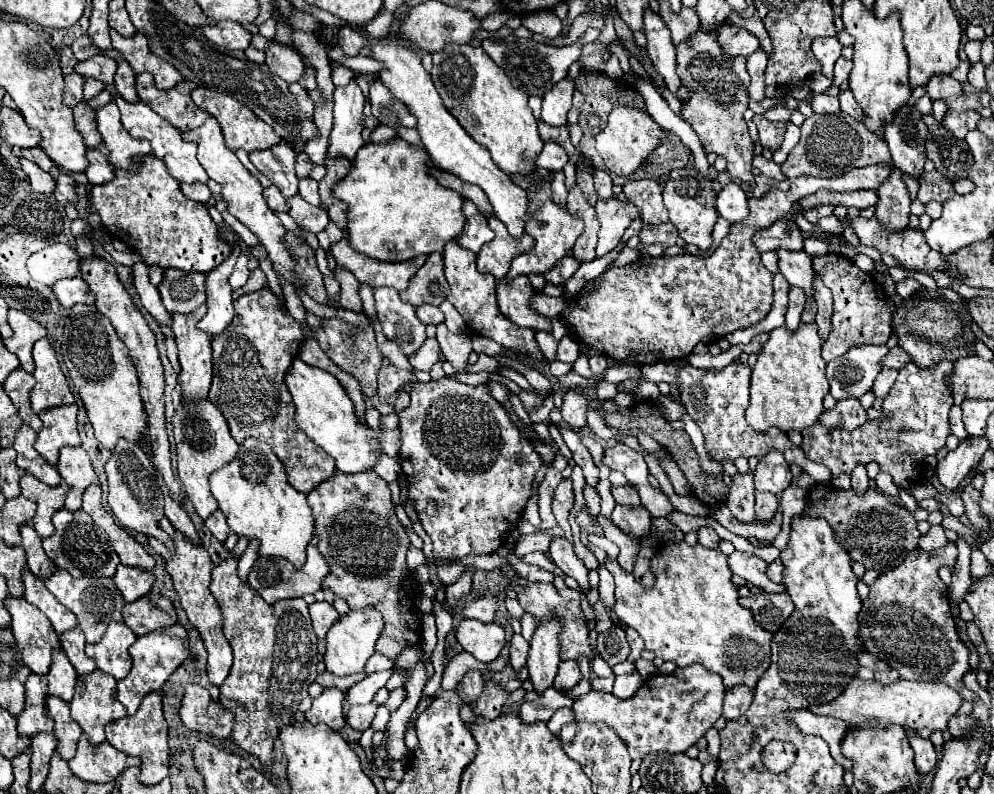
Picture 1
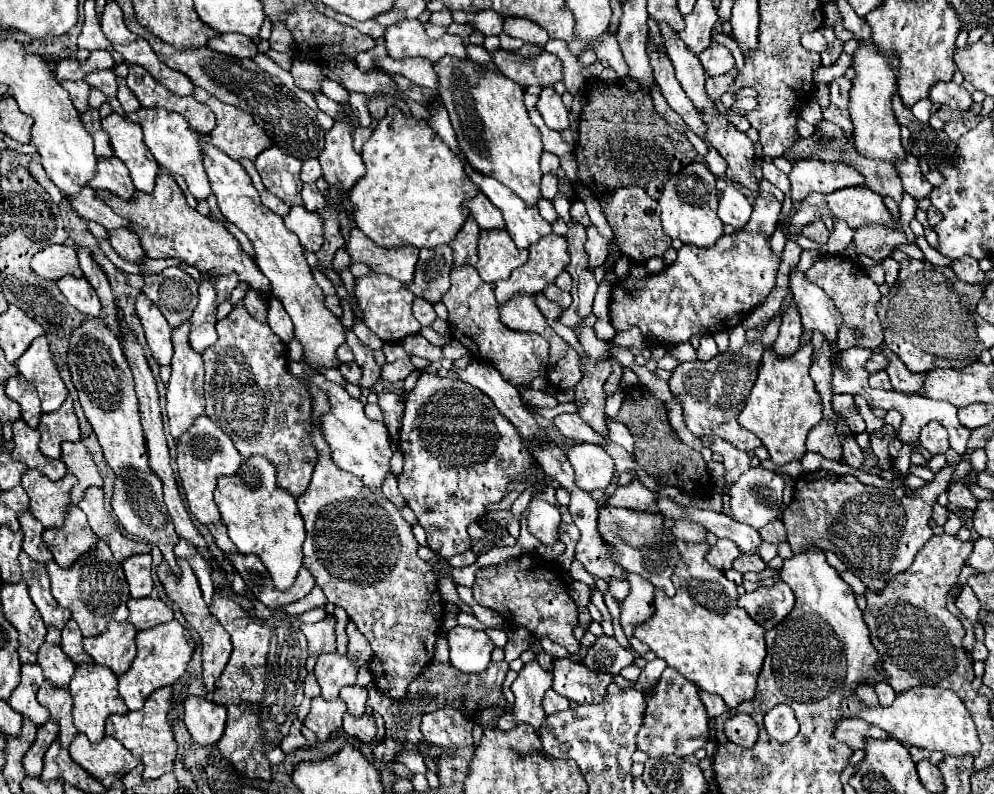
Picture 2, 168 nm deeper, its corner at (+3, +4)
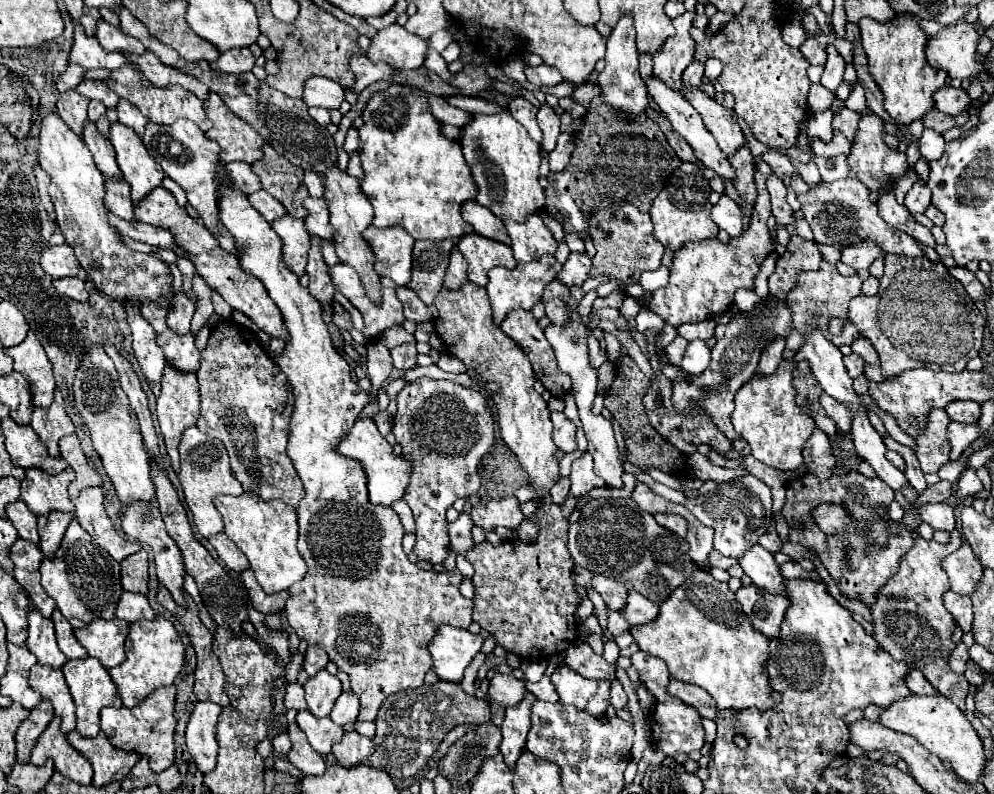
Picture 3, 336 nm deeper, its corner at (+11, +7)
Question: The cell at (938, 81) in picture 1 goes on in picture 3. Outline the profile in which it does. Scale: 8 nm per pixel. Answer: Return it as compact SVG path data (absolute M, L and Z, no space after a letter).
M942 86L938 92L934 92L934 102L940 112L950 116L958 116L966 112L972 104L964 88L952 88L952 86Z

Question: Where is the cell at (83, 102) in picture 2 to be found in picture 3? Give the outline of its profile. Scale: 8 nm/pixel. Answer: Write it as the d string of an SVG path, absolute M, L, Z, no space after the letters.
M70 90L70 92L62 94L60 100L58 100L58 116L68 124L68 128L76 136L82 136L84 124L88 120L86 108L88 108L86 98L84 96L78 96L76 90Z

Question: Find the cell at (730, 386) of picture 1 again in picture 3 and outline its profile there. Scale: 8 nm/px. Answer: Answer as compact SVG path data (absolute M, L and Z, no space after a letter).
M768 294L764 300L758 302L758 306L750 312L740 312L736 306L730 308L730 316L734 314L740 314L738 318L730 318L728 324L720 324L716 326L716 346L712 348L712 364L708 370L702 372L702 376L688 376L690 382L686 380L674 380L674 394L672 394L672 402L674 402L674 408L678 412L684 412L688 408L690 402L698 404L700 408L706 408L706 412L712 416L714 424L720 428L722 434L726 434L730 440L738 438L738 434L734 432L732 428L732 422L730 422L730 414L734 410L734 394L754 376L754 368L758 366L758 360L760 360L760 354L762 350L776 338L788 338L790 332L792 332L792 310L788 308L786 300L772 300L772 294Z

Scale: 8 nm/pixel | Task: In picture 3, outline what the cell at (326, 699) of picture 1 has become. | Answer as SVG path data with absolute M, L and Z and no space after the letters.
M308 710L298 712L298 726L306 734L310 746L318 750L322 756L332 752L332 744L340 742L344 728L336 726L330 718L316 718Z

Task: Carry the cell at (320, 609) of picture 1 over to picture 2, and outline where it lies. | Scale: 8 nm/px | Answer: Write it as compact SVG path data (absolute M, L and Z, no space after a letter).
M326 615L322 621L312 623L312 625L302 625L300 629L308 639L310 655L312 653L320 655L320 653L336 651L336 635L334 635L336 617L334 615Z

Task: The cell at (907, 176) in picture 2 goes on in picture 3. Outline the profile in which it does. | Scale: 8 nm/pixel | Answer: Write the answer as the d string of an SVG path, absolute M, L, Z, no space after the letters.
M916 182L904 198L904 206L910 214L924 214L930 206L930 188L924 182Z

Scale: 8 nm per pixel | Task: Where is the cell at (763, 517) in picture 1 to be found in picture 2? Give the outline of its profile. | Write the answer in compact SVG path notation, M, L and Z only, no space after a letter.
M780 519L770 521L766 527L758 529L758 533L760 533L760 537L762 537L764 541L770 541L770 543L778 543L778 541L786 539L786 531L784 531Z

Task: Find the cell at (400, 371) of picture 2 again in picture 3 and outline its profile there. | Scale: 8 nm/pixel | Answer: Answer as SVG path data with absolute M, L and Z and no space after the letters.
M408 342L408 344L400 344L396 348L390 350L392 352L392 360L394 360L394 368L398 370L410 370L416 366L416 342Z

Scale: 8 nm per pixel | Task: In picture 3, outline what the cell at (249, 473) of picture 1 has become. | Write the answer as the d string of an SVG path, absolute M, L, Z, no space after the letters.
M218 496L214 500L218 512L224 518L224 532L244 552L254 570L262 590L266 594L288 590L294 582L306 576L306 562L298 554L298 522L294 508L282 506L280 500L264 502L260 496Z

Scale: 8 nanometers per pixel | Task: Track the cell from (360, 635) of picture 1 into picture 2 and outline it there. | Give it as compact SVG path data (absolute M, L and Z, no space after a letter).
M322 653L316 661L314 675L322 687L322 697L330 701L338 697L344 685L356 683L356 661L348 653Z

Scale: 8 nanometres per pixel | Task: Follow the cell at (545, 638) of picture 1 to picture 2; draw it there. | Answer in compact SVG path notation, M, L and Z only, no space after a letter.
M534 657L522 667L518 679L512 683L512 693L516 697L514 699L516 723L528 723L534 729L538 729L544 723L546 717L542 711L542 697L548 689L552 689L552 671L542 667Z

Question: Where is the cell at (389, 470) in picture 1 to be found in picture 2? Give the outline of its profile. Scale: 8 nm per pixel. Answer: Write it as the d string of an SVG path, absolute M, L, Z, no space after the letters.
M386 473L386 479L384 479L384 483L382 483L382 493L384 493L394 505L398 505L398 507L406 505L406 501L404 501L402 495L398 493L398 479L396 479L394 473Z

